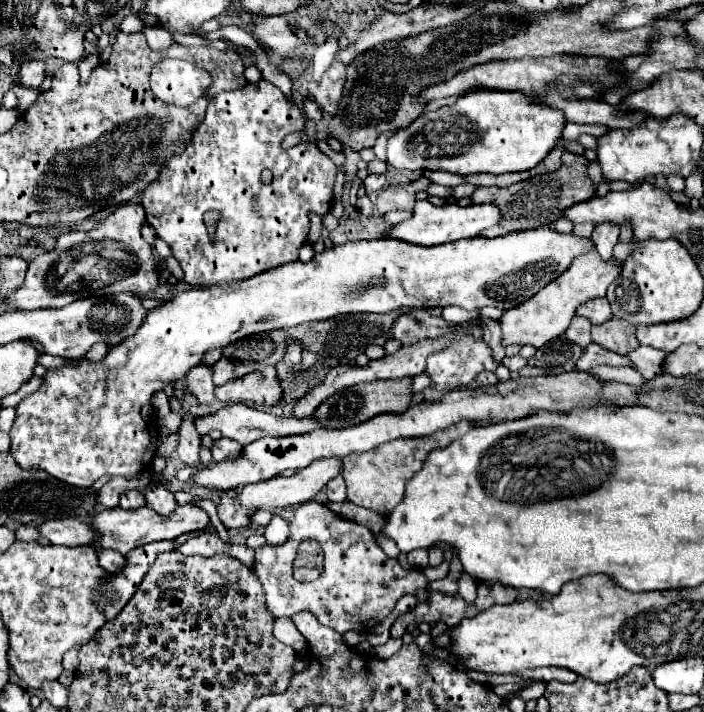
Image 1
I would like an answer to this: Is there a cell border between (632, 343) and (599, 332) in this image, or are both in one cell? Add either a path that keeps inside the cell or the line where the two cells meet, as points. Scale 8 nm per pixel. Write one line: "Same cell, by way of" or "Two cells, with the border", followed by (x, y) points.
Same cell, by way of (618, 336)

